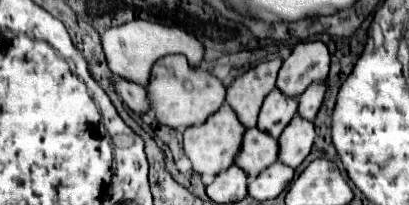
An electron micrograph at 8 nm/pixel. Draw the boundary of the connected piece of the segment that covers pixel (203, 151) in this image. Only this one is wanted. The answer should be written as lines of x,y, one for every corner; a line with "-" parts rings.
224,104
216,114
212,114
206,122
198,126
190,126
184,130
184,150
192,160
194,172
198,174
218,174
234,164
236,154
240,152
240,142
244,138
244,126
238,122
236,112

